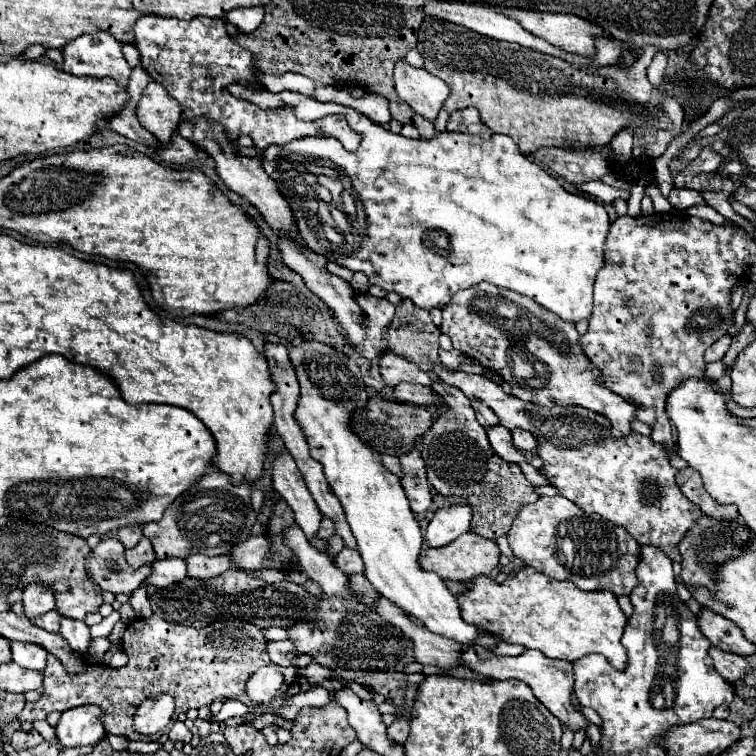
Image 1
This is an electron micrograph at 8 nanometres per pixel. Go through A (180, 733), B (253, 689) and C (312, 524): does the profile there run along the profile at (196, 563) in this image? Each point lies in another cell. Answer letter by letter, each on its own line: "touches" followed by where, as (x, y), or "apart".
A: apart
B: apart
C: apart

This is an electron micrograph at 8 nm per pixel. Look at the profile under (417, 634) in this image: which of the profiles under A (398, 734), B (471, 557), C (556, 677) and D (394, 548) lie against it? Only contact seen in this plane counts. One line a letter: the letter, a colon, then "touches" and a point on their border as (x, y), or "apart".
A: apart
B: apart
C: touches (459, 656)
D: touches (420, 623)

